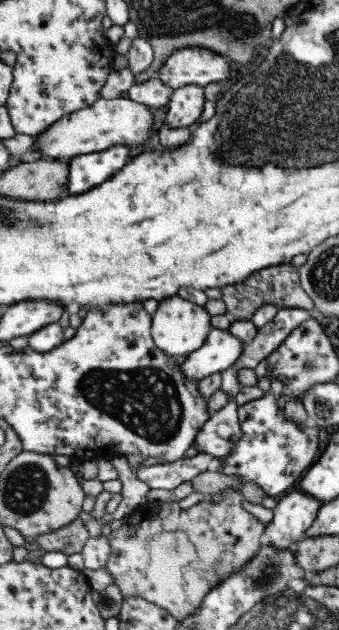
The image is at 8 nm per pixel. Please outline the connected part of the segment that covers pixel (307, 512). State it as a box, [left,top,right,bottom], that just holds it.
[264,491,322,550]

